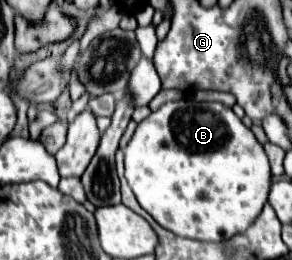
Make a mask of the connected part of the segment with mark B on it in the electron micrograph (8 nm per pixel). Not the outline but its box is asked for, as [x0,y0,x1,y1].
[124,102,272,242]

